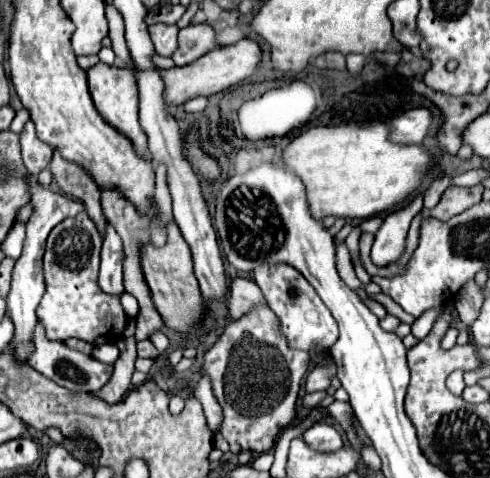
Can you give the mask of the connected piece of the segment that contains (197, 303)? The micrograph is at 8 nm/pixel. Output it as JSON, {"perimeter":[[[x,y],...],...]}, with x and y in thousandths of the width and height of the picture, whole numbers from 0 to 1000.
{"perimeter":[[[359,467],[339,471],[339,508],[331,517],[318,517],[310,504],[298,504],[286,517],[282,542],[294,588],[310,613],[310,630],[322,655],[331,659],[335,676],[355,692],[363,692],[367,701],[388,697],[412,663],[412,621],[408,621],[404,588],[392,567],[392,533],[367,492],[363,471]]]}

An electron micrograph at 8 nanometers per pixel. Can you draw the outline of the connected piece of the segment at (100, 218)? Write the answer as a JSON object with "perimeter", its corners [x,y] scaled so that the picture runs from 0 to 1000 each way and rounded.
{"perimeter":[[[110,316],[106,341],[102,341],[102,358],[110,366],[110,379],[118,387],[118,395],[143,412],[151,412],[155,421],[171,425],[180,454],[200,471],[200,483],[212,487],[212,450],[204,437],[204,395],[196,387],[196,379],[188,379],[188,366],[167,349],[155,345],[147,337],[131,337],[131,328],[122,328],[122,316]]]}

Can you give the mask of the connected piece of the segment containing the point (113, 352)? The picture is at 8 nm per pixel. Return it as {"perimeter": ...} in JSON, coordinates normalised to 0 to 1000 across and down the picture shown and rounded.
{"perimeter":[[[204,722],[204,726],[192,726],[188,747],[196,747],[208,759],[233,759],[241,751],[241,726],[237,722]]]}

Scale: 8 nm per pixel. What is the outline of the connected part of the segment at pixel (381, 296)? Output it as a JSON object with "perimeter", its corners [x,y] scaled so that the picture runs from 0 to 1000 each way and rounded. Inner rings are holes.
{"perimeter":[[[773,613],[769,617],[749,615],[751,621],[759,628],[767,628],[778,634],[794,657],[808,661],[818,674],[841,680],[845,676],[847,665],[837,657],[829,655],[810,634],[806,634],[794,619],[784,613]]]}

